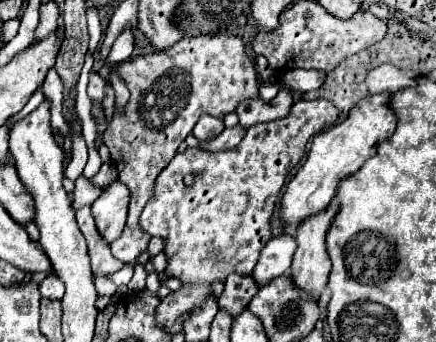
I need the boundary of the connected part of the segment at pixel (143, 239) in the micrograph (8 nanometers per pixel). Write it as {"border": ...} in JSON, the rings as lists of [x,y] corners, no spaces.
{"border":[[[232,33],[182,39],[166,51],[120,63],[118,73],[130,89],[130,99],[124,115],[114,111],[114,119],[104,135],[104,145],[110,149],[120,181],[130,189],[130,211],[122,235],[110,247],[116,259],[134,263],[150,241],[150,235],[140,229],[138,217],[154,193],[158,173],[172,161],[178,145],[192,133],[202,113],[224,119],[236,111],[242,101],[258,97],[258,81],[242,39]]]}

